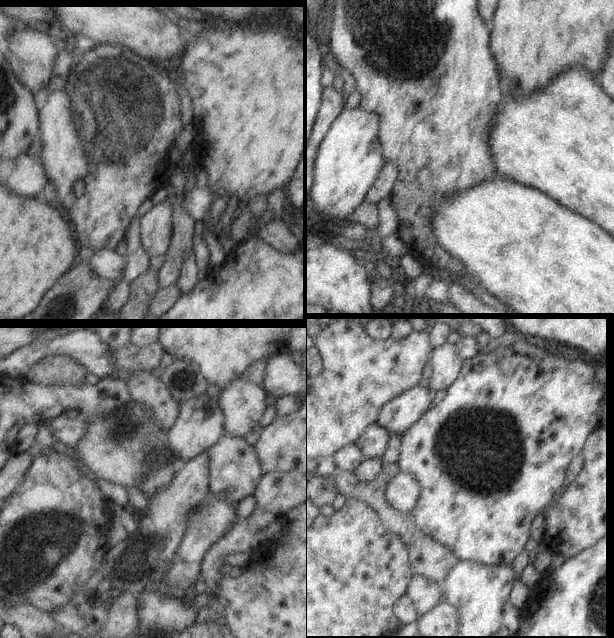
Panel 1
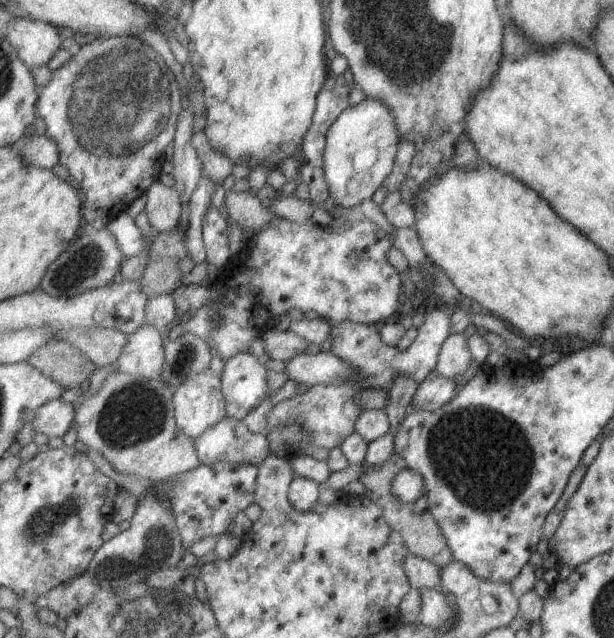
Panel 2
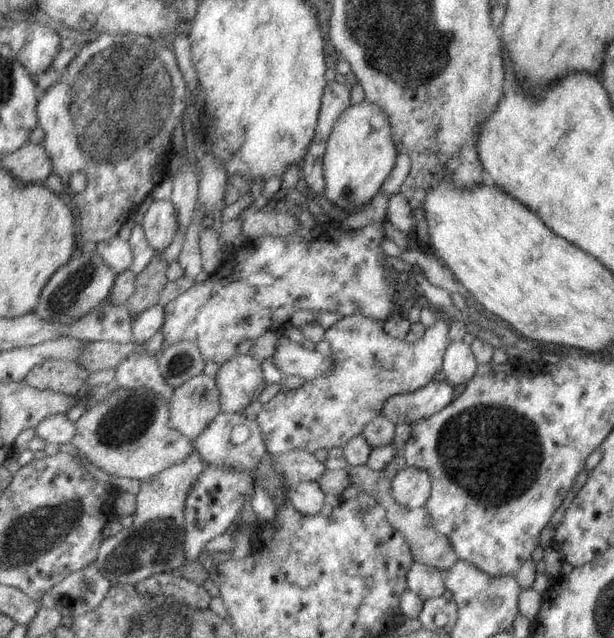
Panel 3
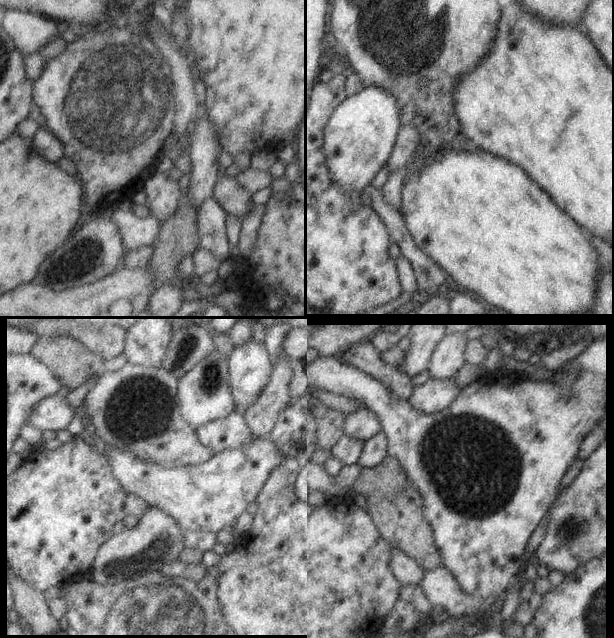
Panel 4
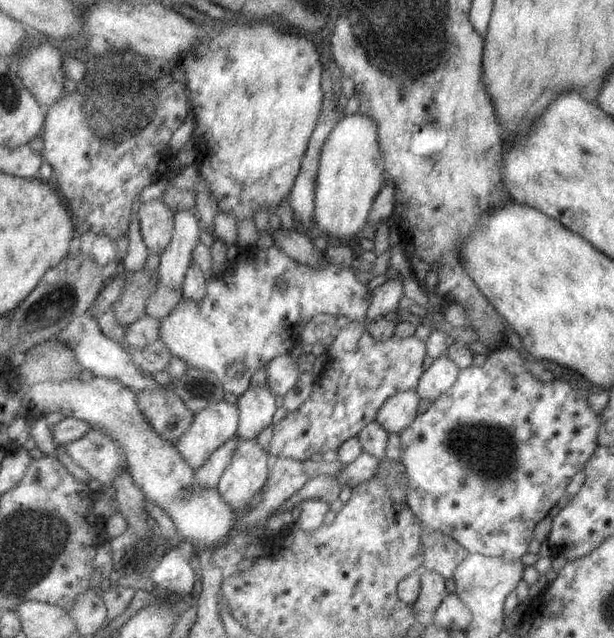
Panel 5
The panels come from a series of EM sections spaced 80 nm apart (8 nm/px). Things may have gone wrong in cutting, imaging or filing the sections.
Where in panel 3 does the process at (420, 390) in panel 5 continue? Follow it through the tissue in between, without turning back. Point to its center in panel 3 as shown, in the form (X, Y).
(460, 365)

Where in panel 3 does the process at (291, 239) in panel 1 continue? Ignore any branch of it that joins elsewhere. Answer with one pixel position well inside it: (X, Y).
(264, 223)

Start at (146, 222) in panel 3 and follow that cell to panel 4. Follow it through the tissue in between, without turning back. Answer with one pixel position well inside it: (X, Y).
(163, 200)

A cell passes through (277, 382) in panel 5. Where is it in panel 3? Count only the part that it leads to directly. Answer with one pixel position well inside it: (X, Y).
(291, 359)

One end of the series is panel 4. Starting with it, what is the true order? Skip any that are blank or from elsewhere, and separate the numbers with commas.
4, 2, 3, 1, 5

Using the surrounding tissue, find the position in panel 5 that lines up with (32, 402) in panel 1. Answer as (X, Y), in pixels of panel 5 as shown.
(20, 399)

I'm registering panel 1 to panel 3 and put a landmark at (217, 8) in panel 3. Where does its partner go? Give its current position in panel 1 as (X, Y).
(211, 29)

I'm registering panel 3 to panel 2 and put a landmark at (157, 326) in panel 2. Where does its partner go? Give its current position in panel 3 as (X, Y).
(151, 332)

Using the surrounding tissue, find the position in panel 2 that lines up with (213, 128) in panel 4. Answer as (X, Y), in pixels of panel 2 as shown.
(216, 132)

